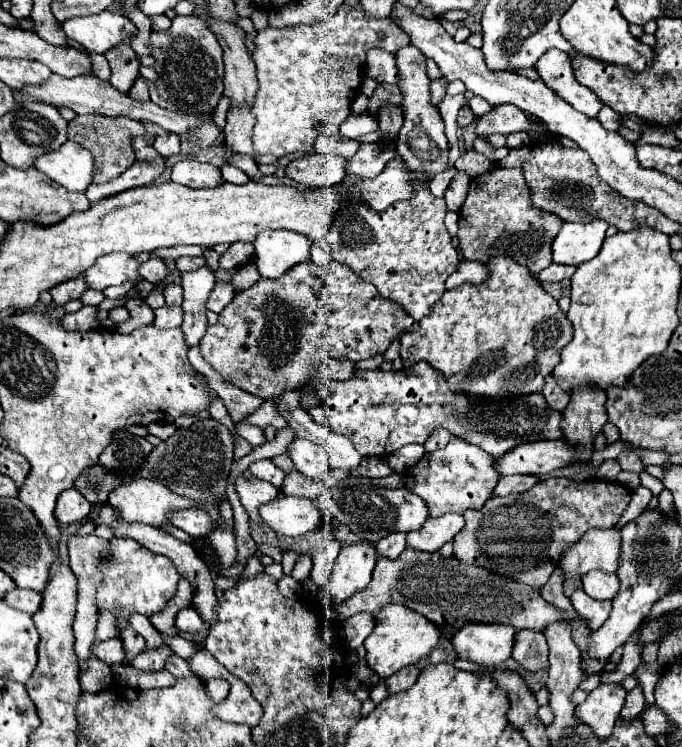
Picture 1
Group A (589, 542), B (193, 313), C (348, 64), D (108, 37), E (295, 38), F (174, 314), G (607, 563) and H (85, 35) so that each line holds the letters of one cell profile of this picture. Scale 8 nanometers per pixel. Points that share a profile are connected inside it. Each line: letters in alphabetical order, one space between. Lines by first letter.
A G
B
C E
D H
F

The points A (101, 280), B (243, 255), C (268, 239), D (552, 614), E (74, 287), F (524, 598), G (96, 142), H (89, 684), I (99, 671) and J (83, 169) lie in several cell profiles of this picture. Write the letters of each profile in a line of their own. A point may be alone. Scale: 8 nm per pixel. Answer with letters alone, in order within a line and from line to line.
A
B
C
D F
E
G
H I
J

